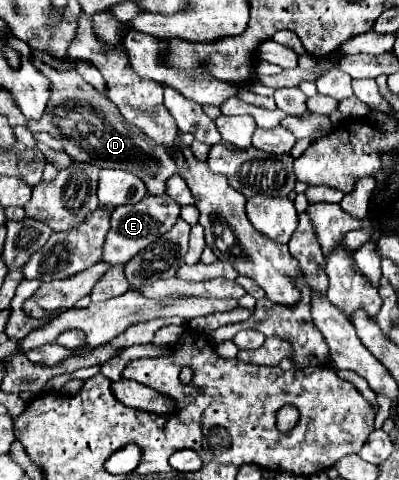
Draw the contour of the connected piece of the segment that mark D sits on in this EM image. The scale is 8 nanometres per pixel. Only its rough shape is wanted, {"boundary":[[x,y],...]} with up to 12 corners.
{"boundary":[[76,70],[50,80],[42,120],[76,162],[128,170],[166,194],[176,164]]}

